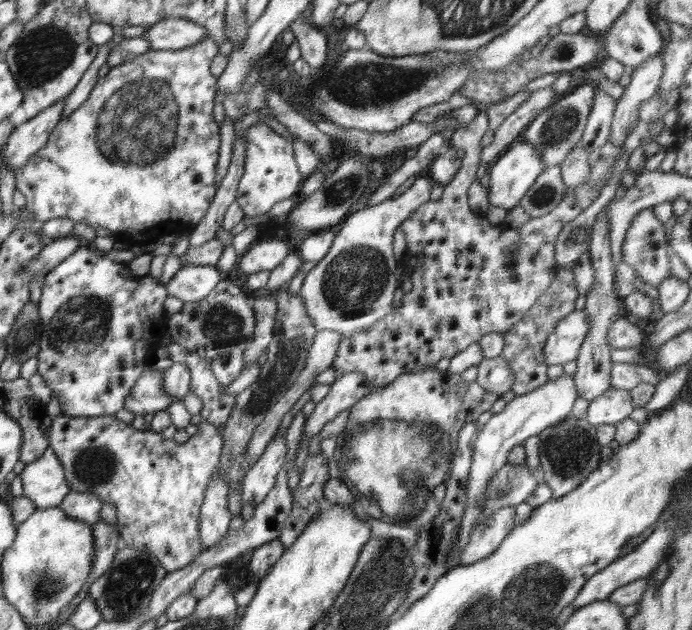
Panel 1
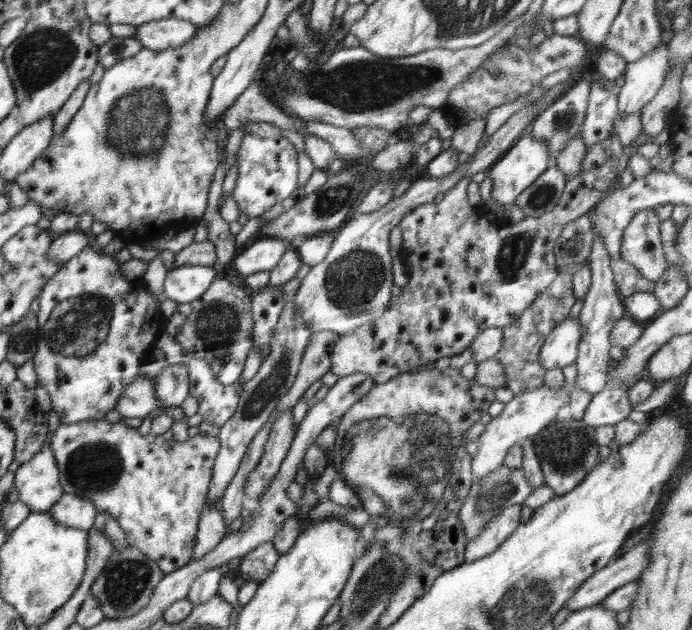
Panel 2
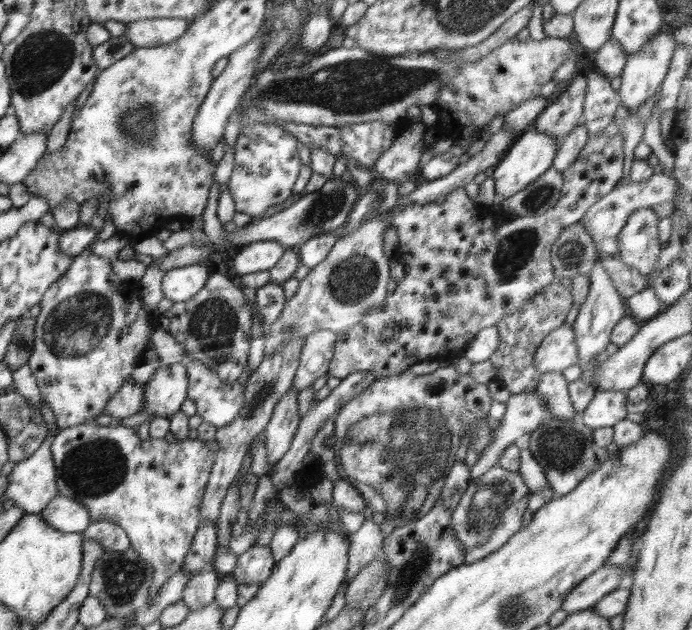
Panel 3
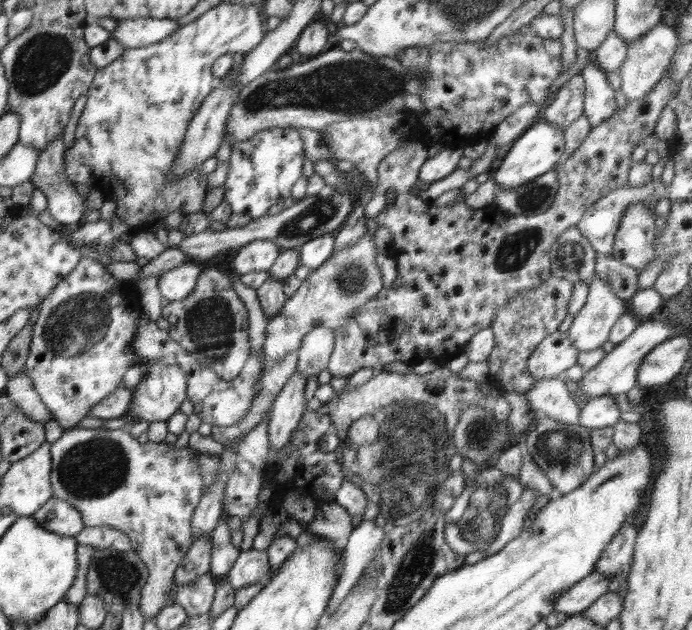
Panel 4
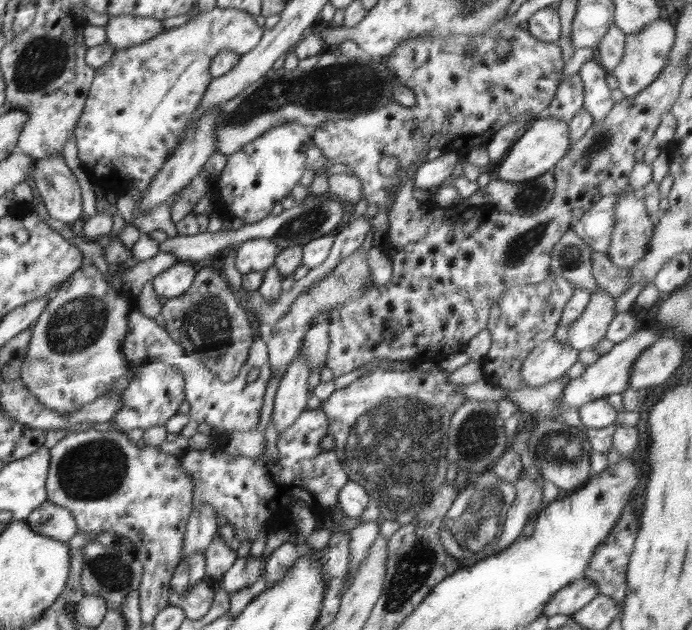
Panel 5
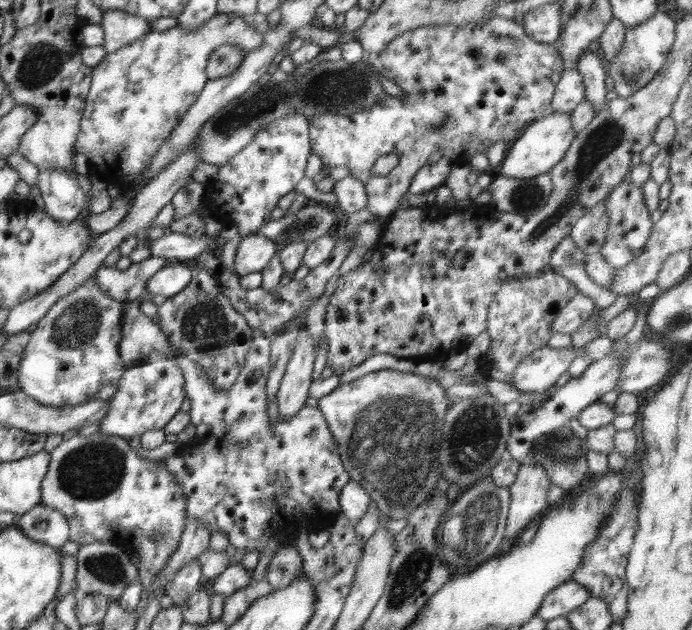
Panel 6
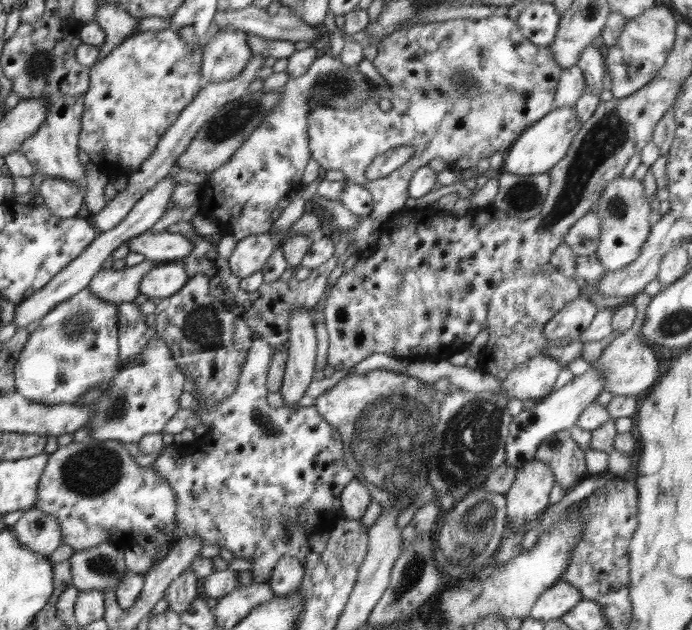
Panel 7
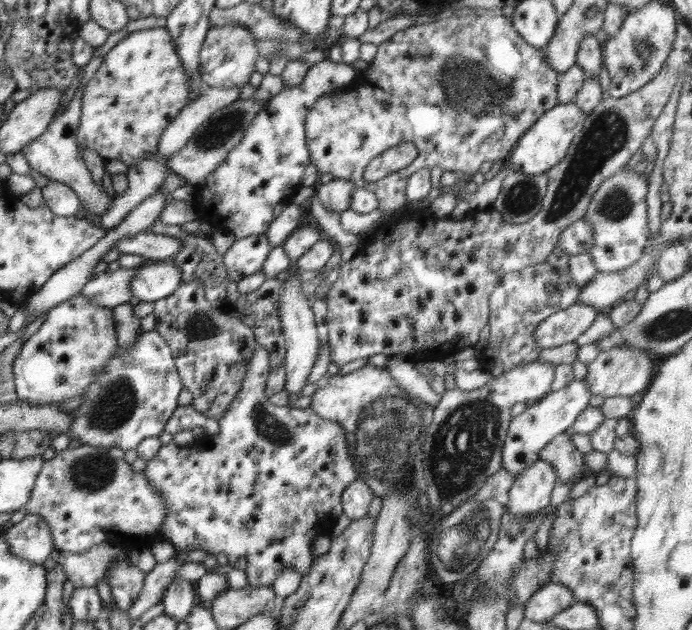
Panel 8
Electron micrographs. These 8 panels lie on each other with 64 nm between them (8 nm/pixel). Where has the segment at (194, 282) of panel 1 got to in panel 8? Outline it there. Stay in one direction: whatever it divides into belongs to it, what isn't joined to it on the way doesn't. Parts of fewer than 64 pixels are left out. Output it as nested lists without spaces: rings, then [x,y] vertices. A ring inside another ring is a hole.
[[[148,260],[139,265],[129,287],[138,300],[154,302],[170,296],[182,285],[181,278],[182,271],[173,262]]]

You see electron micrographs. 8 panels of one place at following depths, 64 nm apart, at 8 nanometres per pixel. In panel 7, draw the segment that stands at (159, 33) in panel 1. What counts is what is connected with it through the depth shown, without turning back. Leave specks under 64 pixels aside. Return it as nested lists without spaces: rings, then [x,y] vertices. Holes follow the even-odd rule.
[[[97,2],[97,9],[94,13],[94,21],[105,31],[105,42],[99,46],[97,61],[105,57],[116,48],[118,44],[136,36],[139,33],[140,20],[130,16],[125,8],[117,4],[106,4]]]

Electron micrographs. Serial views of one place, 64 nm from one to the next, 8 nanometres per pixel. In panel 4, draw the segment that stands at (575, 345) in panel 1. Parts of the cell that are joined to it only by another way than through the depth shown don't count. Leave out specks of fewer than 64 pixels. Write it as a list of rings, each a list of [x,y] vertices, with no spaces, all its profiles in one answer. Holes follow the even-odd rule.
[[[553,332],[547,336],[542,342],[531,352],[531,356],[526,364],[526,369],[530,373],[530,377],[534,377],[534,381],[540,381],[544,378],[554,378],[563,376],[568,368],[578,364],[579,350],[572,344],[572,340],[568,338],[567,332]]]

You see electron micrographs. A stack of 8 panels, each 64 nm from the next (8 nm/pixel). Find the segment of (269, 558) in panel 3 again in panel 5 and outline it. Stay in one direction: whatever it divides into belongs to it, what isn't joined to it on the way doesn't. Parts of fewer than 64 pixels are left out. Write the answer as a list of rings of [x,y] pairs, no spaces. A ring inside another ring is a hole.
[[[260,557],[237,558],[236,562],[221,576],[220,588],[229,594],[254,584],[263,575],[260,573]]]

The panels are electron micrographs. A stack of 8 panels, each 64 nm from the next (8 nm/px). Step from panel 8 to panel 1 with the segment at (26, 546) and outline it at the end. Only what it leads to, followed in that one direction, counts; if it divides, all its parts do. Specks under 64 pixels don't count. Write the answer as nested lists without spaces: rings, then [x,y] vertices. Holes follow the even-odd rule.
[[[72,491],[59,506],[62,511],[66,511],[66,517],[78,518],[94,525],[99,520],[102,505],[102,501],[92,492]]]

